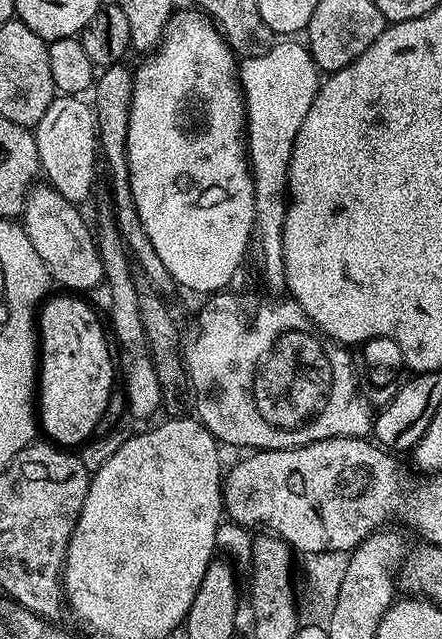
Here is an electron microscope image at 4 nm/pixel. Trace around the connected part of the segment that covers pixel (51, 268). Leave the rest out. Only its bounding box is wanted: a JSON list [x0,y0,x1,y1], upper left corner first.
[20,184,105,292]

